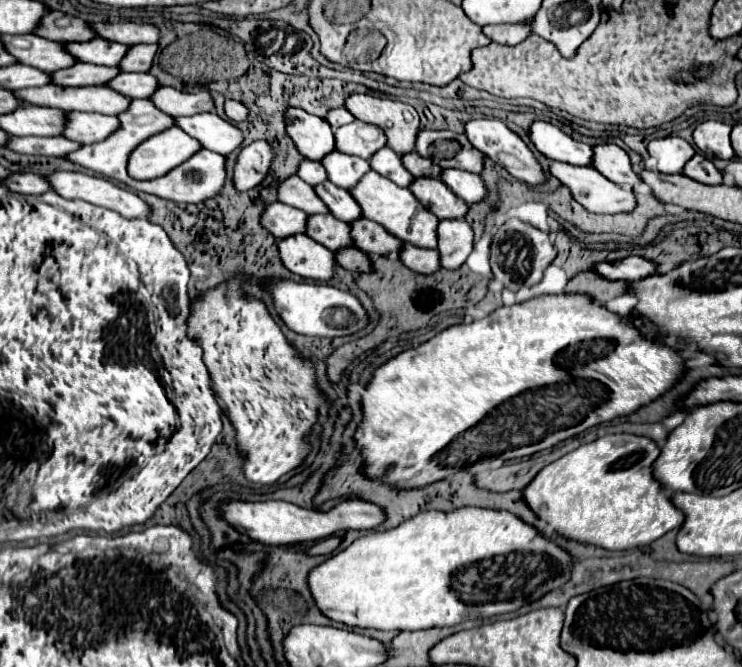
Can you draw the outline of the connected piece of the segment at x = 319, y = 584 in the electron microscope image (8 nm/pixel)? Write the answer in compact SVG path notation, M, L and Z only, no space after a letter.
M461 508L453 512L439 512L429 510L413 516L411 520L401 522L397 528L385 530L385 532L369 532L361 538L357 538L353 544L349 544L345 550L333 554L319 566L309 570L309 592L321 610L323 616L341 622L345 626L357 626L357 628L375 628L375 630L423 630L423 628L435 628L435 626L453 626L463 620L475 620L475 618L487 618L491 614L507 614L519 610L523 604L529 604L533 600L539 600L549 590L561 588L565 584L565 578L569 578L569 572L573 568L571 556L557 548L553 542L537 534L537 530L523 520L517 520L517 516L509 516L507 512L493 512L489 508Z

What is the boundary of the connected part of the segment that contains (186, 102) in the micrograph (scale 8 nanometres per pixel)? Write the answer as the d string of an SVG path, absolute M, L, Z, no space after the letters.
M159 86L149 100L159 108L161 112L169 116L193 116L199 112L211 112L213 102L211 94L207 90L201 90L197 94L187 94L169 86Z

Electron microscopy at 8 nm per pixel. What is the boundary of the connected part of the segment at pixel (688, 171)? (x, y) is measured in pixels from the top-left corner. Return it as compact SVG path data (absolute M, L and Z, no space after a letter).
M699 152L685 164L683 174L697 180L697 182L701 182L701 184L709 184L709 186L721 184L719 180L723 180L721 172L713 166L713 162L707 156L701 156Z

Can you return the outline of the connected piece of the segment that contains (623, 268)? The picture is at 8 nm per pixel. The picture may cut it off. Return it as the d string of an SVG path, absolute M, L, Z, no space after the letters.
M629 256L623 260L615 260L615 262L597 262L593 266L593 272L605 280L633 282L633 280L643 280L645 276L653 274L655 264L639 256Z

